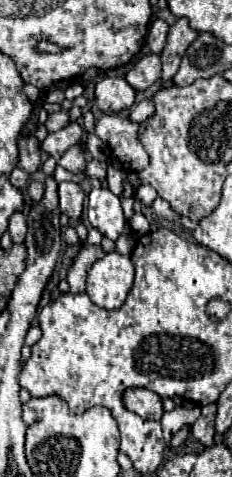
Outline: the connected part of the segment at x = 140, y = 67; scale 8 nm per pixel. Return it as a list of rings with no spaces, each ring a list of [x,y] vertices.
[[[146,55],[142,57],[128,73],[126,81],[136,91],[146,91],[150,85],[154,85],[160,79],[160,57],[158,55]]]

